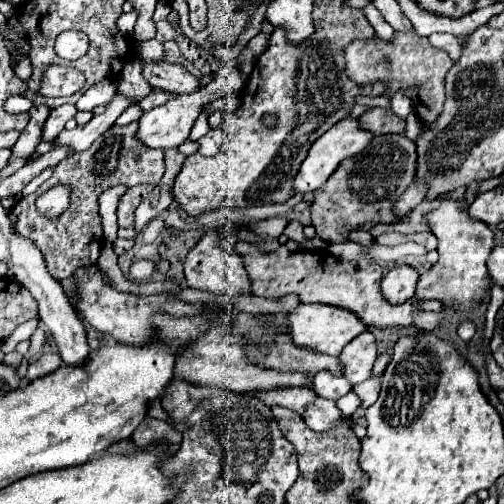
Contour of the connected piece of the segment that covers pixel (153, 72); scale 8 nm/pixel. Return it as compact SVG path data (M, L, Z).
M146 62L142 68L144 80L160 90L168 90L172 94L188 94L200 88L200 82L186 72L180 64L168 64L168 62Z

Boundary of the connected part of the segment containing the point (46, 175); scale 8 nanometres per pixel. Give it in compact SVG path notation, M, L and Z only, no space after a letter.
M49 167L45 169L39 176L34 178L30 183L28 183L23 190L20 192L20 194L16 195L16 199L20 200L20 198L23 198L24 196L27 196L28 194L32 194L36 192L36 190L46 181L48 180L54 171L54 167Z

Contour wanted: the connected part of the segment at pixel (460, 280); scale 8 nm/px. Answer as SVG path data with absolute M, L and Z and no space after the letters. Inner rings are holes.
M446 194L438 196L440 206L426 214L430 232L438 238L438 262L426 270L418 282L416 296L424 300L440 300L442 304L462 310L474 312L478 306L484 304L488 290L492 288L490 270L486 260L490 250L494 250L494 232L492 228L476 218L468 216L468 208L462 206L462 200L446 198Z

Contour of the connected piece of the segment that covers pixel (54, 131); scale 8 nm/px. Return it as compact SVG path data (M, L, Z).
M62 104L62 106L54 108L54 110L50 112L46 124L44 124L44 136L42 136L42 140L52 140L52 138L56 138L56 136L64 130L64 124L66 124L70 118L74 118L74 114L76 114L76 106L74 106L74 104Z

